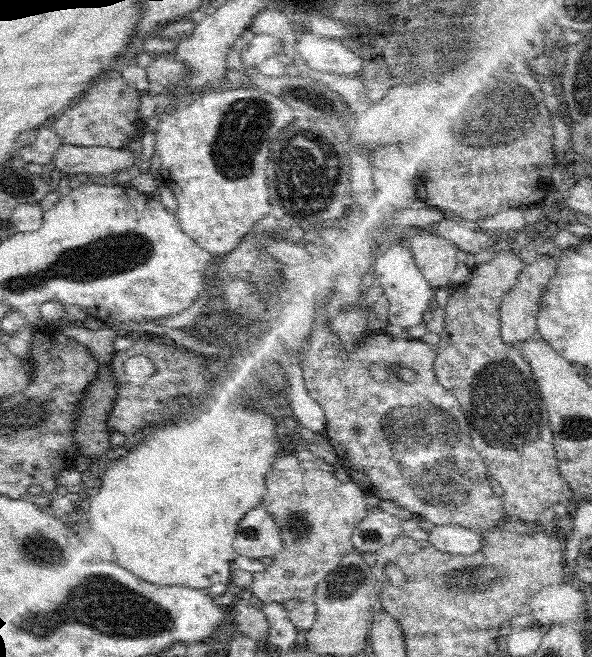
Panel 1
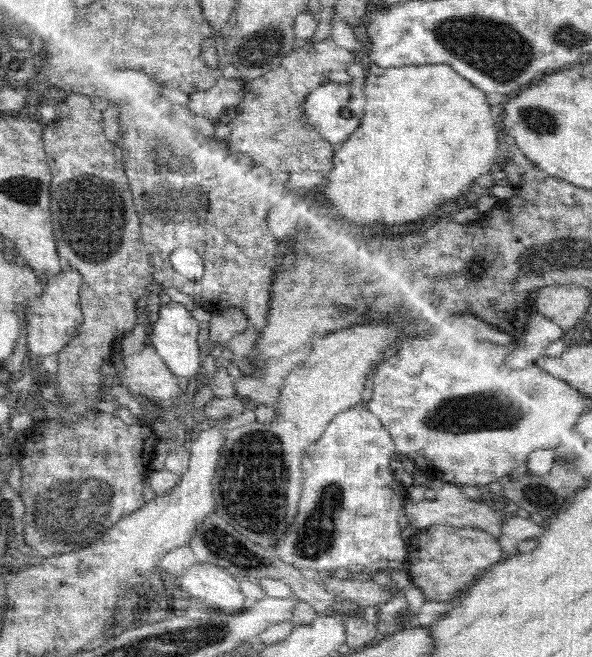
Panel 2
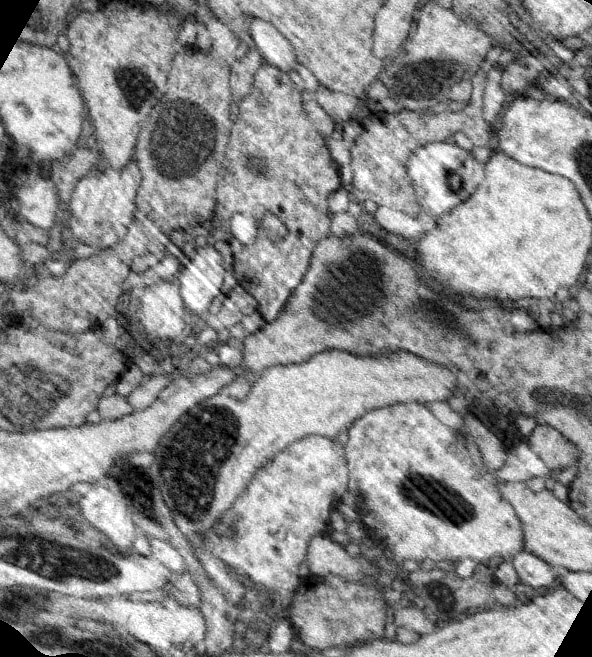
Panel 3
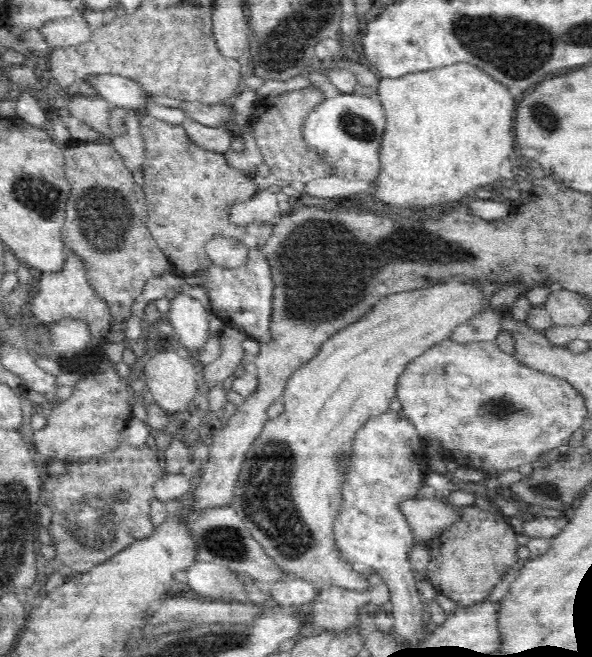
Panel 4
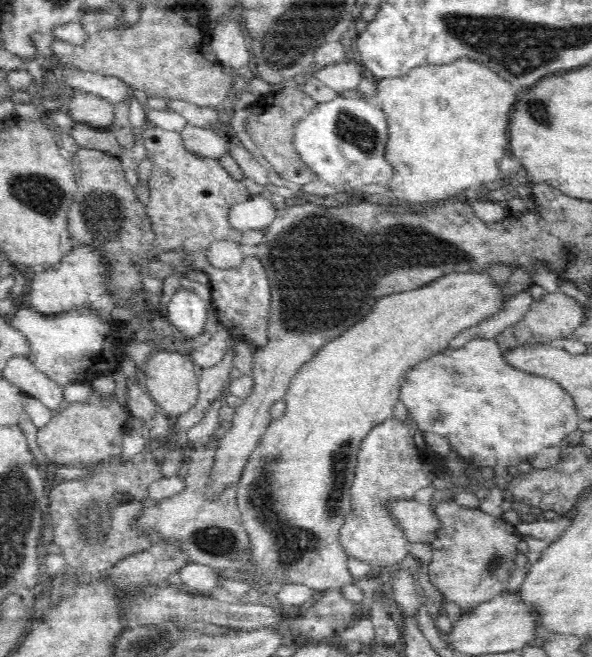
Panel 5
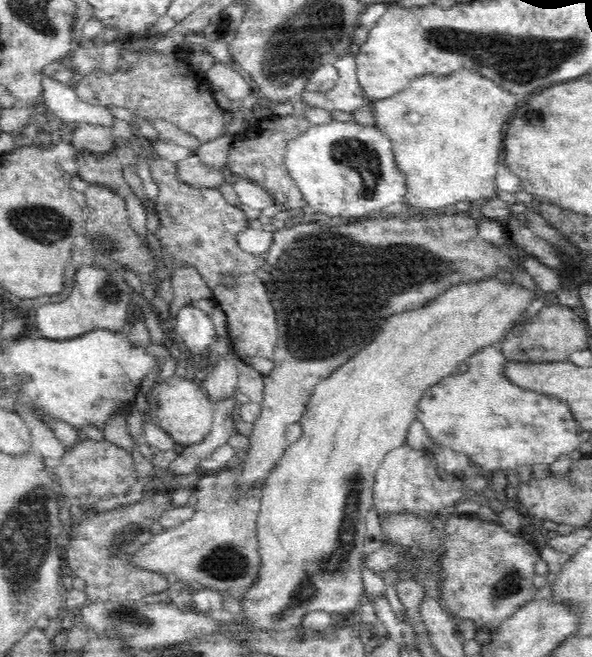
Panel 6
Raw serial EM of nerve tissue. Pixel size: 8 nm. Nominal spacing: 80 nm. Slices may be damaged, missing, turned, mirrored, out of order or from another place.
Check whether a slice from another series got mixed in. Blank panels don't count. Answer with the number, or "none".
none

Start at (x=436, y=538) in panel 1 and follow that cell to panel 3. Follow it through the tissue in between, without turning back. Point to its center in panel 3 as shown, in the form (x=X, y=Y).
(x=276, y=49)

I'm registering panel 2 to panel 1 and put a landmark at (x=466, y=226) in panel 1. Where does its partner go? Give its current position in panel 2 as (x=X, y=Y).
(x=110, y=401)

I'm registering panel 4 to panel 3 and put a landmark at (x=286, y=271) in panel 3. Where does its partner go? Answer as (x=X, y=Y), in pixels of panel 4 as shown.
(x=259, y=283)

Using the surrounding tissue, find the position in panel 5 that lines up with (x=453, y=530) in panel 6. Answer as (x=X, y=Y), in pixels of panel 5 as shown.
(x=437, y=515)

